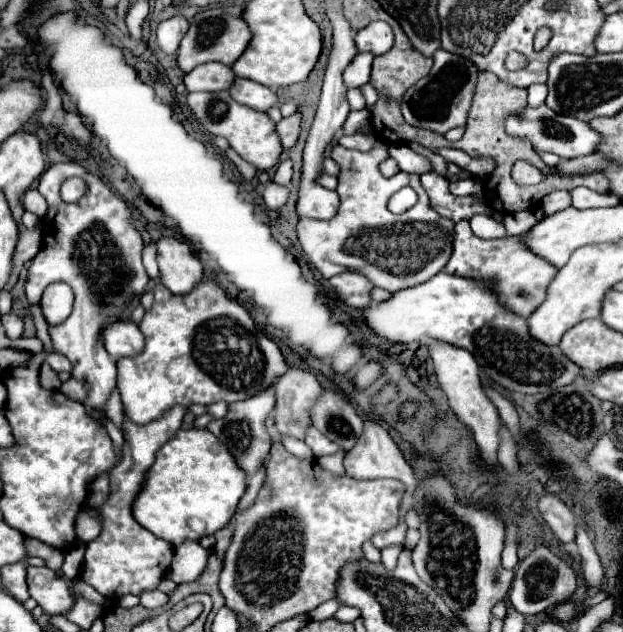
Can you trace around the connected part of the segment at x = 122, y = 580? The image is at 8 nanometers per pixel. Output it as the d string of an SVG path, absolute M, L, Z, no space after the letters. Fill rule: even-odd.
M173 406L161 420L151 422L151 426L141 426L131 422L127 416L123 418L123 460L111 470L111 496L107 504L101 510L103 516L103 532L97 540L87 544L85 562L81 580L85 580L89 586L93 586L99 594L107 598L119 598L123 594L141 594L145 590L155 590L161 582L163 574L167 574L171 558L173 558L173 546L149 530L145 530L137 520L133 518L133 502L135 496L141 492L143 482L147 478L149 468L155 462L157 450L169 442L177 430L181 428L181 420L185 416L185 406ZM159 424L159 426L153 426Z

